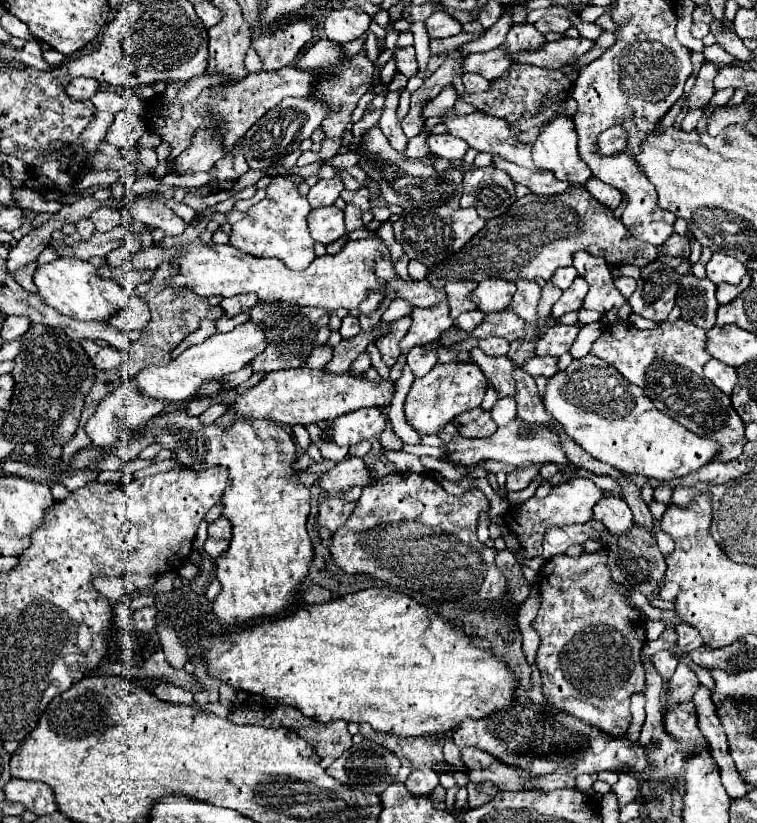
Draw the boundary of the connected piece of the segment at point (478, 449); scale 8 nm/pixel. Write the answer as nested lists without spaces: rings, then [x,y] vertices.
[[[522,418],[512,420],[506,426],[500,426],[492,436],[486,438],[454,438],[446,444],[444,454],[452,462],[460,462],[462,466],[474,464],[478,460],[500,460],[512,466],[522,466],[522,464],[558,464],[558,466],[568,466],[572,464],[562,448],[562,438],[556,430],[544,426],[544,424],[532,424]]]

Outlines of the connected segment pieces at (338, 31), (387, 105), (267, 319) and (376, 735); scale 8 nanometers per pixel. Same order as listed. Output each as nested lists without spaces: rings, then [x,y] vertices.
[[[334,10],[324,24],[328,40],[334,42],[350,42],[360,38],[370,26],[370,16],[358,10]]]
[[[390,92],[386,96],[386,102],[384,102],[384,112],[382,112],[382,118],[378,122],[380,130],[388,136],[392,148],[400,154],[406,152],[406,146],[408,146],[408,138],[404,136],[402,128],[400,128],[400,122],[396,118],[396,108],[398,108],[398,96],[400,92]]]
[[[258,302],[248,310],[248,320],[260,324],[266,334],[266,350],[260,352],[252,362],[252,372],[274,372],[274,370],[288,370],[288,368],[302,368],[308,356],[314,350],[316,338],[316,324],[312,324],[302,312],[300,306],[294,302]]]
[[[360,724],[360,732],[382,744],[384,748],[390,748],[396,756],[408,758],[412,762],[412,768],[422,768],[430,764],[438,774],[450,770],[450,766],[444,766],[444,756],[442,756],[442,744],[434,736],[416,736],[416,738],[398,738],[398,736],[386,736],[384,732],[374,732],[370,724]]]

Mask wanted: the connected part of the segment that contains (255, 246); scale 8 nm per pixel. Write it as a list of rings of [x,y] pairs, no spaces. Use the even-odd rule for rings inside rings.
[[[276,176],[272,184],[266,188],[266,198],[260,200],[256,206],[250,206],[246,216],[234,224],[230,234],[230,244],[252,256],[278,258],[286,266],[294,270],[302,270],[316,258],[314,240],[306,224],[308,212],[310,212],[310,204],[306,196],[298,194],[296,184],[292,184],[284,176]]]

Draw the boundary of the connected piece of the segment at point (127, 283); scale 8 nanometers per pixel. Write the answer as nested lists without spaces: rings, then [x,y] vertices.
[[[102,266],[102,268],[98,270],[98,274],[104,276],[104,278],[116,278],[128,294],[130,294],[138,284],[148,282],[148,280],[152,278],[152,270],[136,270],[136,268],[132,268],[132,266],[130,266],[130,268],[122,266],[122,268],[116,268],[116,270],[112,270],[112,268],[108,268],[108,266]]]

